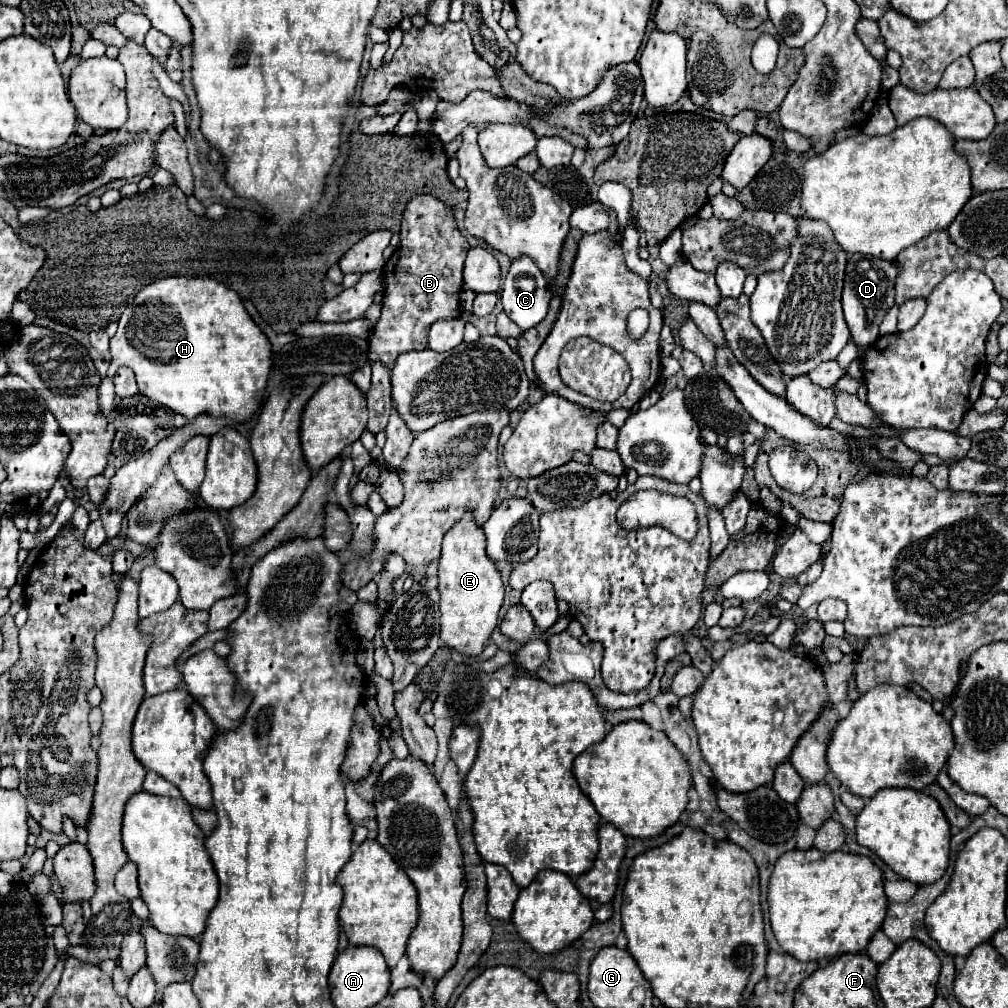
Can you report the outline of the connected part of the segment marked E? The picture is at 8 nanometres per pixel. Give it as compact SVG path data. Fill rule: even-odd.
M472 513L462 517L446 535L442 543L438 567L438 593L440 593L440 639L448 649L462 655L476 657L486 647L504 599L504 583L490 559L486 559L486 539L482 529L470 519Z

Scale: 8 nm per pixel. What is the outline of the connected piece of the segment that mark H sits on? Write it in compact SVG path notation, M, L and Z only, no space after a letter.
M170 277L144 287L138 299L122 313L118 331L110 339L110 351L116 367L130 367L136 373L142 395L190 421L206 413L242 425L252 423L262 407L272 369L272 343L246 313L240 297L212 279Z

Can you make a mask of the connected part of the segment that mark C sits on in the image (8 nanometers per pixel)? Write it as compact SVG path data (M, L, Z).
M514 259L500 295L506 315L522 331L528 331L546 317L550 297L548 279L538 267L530 259Z

